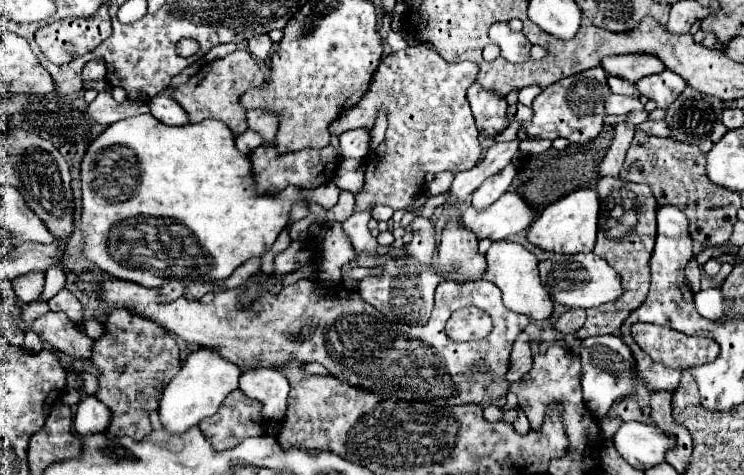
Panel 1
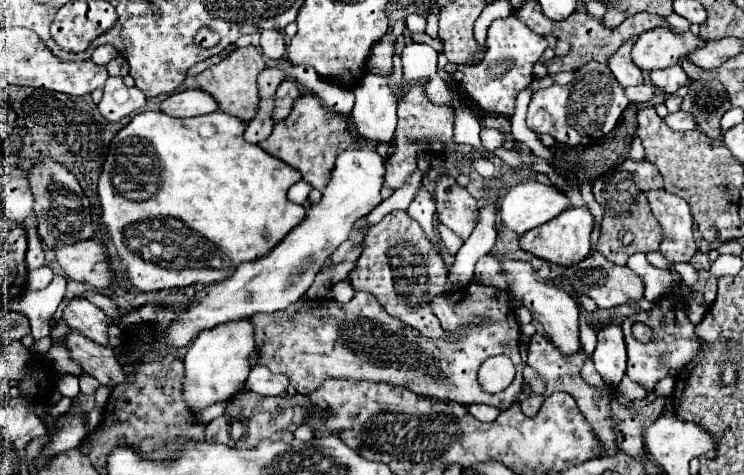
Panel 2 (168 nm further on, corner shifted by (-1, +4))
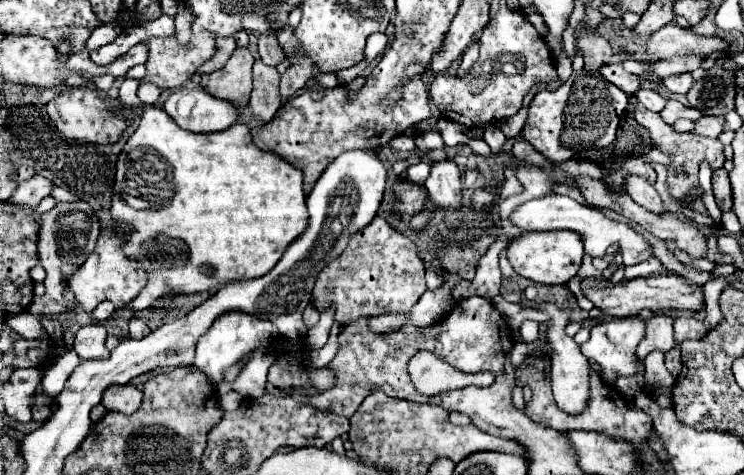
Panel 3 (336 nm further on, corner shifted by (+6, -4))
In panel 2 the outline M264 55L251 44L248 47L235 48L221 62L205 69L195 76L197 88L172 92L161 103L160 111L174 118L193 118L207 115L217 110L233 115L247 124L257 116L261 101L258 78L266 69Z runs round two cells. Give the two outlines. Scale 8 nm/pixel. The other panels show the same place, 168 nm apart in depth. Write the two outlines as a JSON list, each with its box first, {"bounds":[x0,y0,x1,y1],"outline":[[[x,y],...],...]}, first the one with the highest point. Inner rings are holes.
[{"bounds":[195,44,266,124],"outline":[[[251,44],[248,47],[235,48],[221,62],[205,69],[195,76],[196,89],[201,89],[217,102],[218,110],[227,115],[233,115],[247,124],[257,116],[261,101],[258,78],[266,69],[264,55]]]},{"bounds":[160,88,218,118],"outline":[[[196,88],[172,92],[160,107],[160,111],[174,118],[193,118],[218,110],[217,102]]]}]

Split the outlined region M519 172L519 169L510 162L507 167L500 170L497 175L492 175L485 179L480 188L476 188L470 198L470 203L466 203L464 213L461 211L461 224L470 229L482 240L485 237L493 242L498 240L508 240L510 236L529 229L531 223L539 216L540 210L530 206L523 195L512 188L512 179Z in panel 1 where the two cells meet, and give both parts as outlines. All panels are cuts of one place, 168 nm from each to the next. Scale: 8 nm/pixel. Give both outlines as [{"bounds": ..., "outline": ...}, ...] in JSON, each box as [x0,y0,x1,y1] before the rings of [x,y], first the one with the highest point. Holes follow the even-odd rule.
[{"bounds":[470,162,519,211],"outline":[[[510,162],[507,167],[500,170],[500,173],[485,179],[480,188],[476,188],[472,193],[470,204],[479,211],[485,210],[489,205],[494,204],[497,199],[500,199],[501,195],[512,189],[513,185],[510,185],[510,183],[512,183],[512,179],[517,172],[519,172],[519,169]]]},{"bounds":[461,188,540,242],"outline":[[[516,188],[509,189],[485,210],[474,209],[470,203],[461,211],[461,224],[470,229],[482,240],[485,237],[493,242],[508,240],[510,236],[529,229],[531,223],[539,216],[540,210],[530,206]]]}]

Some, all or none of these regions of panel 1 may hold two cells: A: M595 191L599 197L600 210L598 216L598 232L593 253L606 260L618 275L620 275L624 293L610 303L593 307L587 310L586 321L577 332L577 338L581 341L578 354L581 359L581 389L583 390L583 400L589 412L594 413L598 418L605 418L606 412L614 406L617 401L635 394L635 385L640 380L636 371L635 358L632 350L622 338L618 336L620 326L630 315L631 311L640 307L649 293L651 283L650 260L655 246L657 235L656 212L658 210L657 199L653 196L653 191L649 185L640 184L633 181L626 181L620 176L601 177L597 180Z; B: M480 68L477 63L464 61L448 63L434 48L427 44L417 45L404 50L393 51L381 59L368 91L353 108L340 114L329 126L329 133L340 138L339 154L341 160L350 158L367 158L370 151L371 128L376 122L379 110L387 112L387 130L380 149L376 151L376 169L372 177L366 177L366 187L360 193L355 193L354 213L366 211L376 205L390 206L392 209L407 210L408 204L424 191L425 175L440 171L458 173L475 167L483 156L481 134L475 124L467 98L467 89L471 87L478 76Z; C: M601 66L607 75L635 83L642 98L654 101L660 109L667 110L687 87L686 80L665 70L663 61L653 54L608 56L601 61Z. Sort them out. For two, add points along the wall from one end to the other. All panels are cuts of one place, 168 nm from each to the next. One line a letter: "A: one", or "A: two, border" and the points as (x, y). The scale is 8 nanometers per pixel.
A: two, border (617, 335), (615, 333), (598, 334), (588, 336), (582, 340)
B: two, border (370, 128), (352, 128), (339, 136)
C: two, border (665, 70), (643, 76), (635, 83)

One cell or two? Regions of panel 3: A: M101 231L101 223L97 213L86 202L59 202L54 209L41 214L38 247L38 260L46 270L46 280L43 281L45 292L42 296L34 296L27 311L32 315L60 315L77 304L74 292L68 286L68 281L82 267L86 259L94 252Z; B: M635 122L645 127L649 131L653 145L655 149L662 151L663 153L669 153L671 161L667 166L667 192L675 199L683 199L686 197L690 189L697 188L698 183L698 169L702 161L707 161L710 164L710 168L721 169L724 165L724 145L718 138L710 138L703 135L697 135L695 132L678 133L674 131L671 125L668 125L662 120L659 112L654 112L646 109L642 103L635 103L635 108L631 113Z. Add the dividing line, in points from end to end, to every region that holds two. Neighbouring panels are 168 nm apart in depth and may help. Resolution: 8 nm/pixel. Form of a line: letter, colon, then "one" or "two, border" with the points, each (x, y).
A: one
B: one

